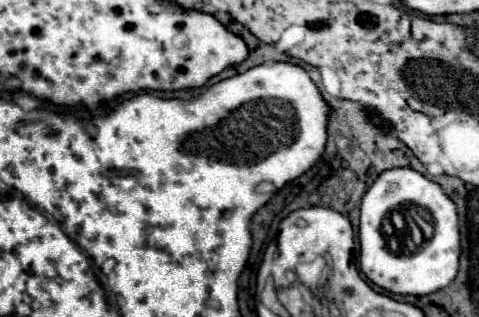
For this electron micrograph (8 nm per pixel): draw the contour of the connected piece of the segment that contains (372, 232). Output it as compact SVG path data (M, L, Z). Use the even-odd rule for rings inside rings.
M398 167L398 169L388 169L378 175L378 179L372 183L372 187L366 191L362 197L362 207L360 207L360 225L358 237L360 241L359 267L366 273L366 277L376 283L378 287L398 293L398 295L430 295L446 285L450 285L458 273L458 257L461 254L460 235L458 235L458 215L456 215L456 205L448 199L448 195L442 191L438 183L428 181L424 175L410 167ZM394 209L406 209L406 219L414 221L418 227L422 227L422 241L416 247L414 253L408 253L406 243L402 241L404 233L404 219L398 213L392 213ZM392 213L390 217L398 217L398 227L396 235L402 245L400 253L394 255L388 249L386 237L382 233L382 219Z

